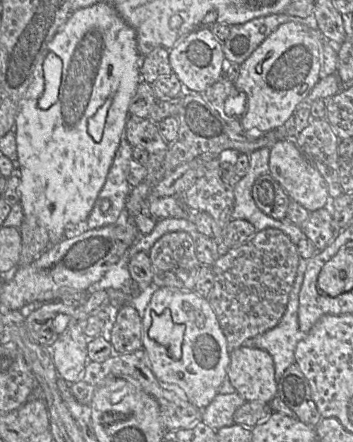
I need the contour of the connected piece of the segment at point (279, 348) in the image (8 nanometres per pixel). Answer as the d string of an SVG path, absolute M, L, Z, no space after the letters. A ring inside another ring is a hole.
M300 258L287 307L278 324L253 337L254 343L250 345L250 348L263 349L272 356L277 383L284 371L295 363L295 348L302 337L298 322L298 307L307 261Z

